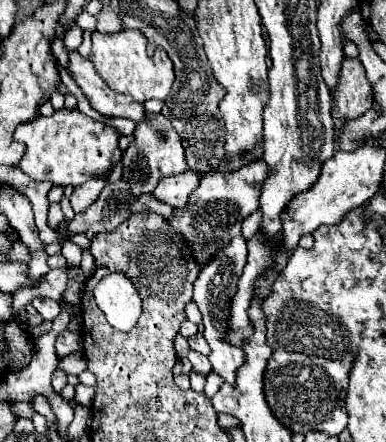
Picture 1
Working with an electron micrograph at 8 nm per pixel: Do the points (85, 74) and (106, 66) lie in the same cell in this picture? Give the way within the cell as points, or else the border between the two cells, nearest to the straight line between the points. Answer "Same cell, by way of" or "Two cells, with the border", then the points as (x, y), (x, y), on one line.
Two cells, with the border (87, 55), (97, 73), (101, 75), (103, 81), (113, 91), (131, 96), (136, 102), (143, 104)

